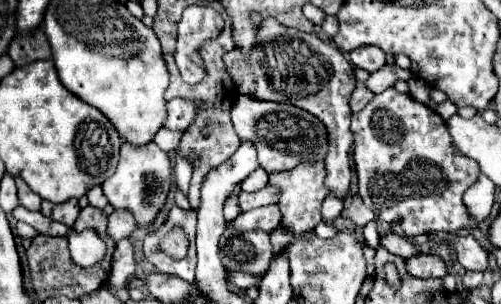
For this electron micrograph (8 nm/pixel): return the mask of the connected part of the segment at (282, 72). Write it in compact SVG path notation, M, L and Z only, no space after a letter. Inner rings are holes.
M275 18L263 20L257 30L251 54L243 54L239 48L235 48L223 56L223 62L241 94L251 94L257 100L299 106L301 110L307 110L327 126L329 150L325 158L325 184L333 194L345 198L351 182L349 154L353 146L353 134L349 128L353 112L349 106L349 98L357 82L351 62L333 44L323 42L317 34L287 28L281 22L275 22Z

